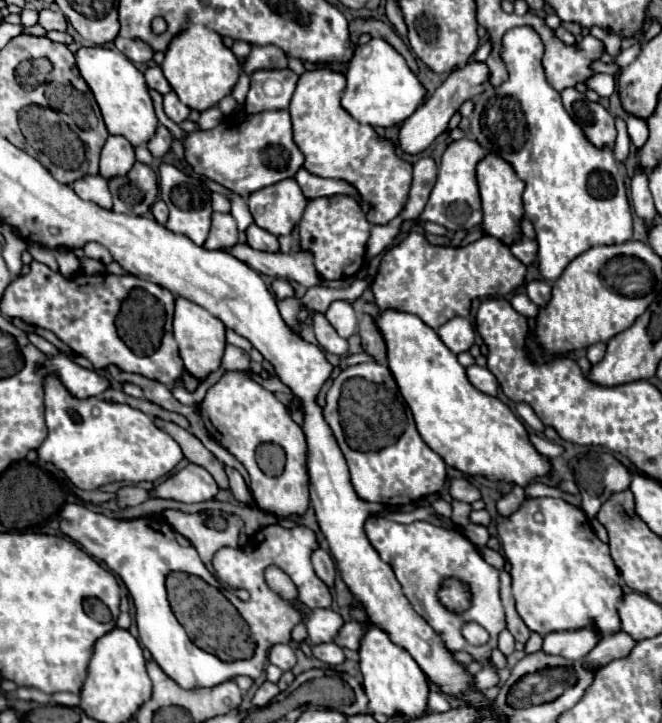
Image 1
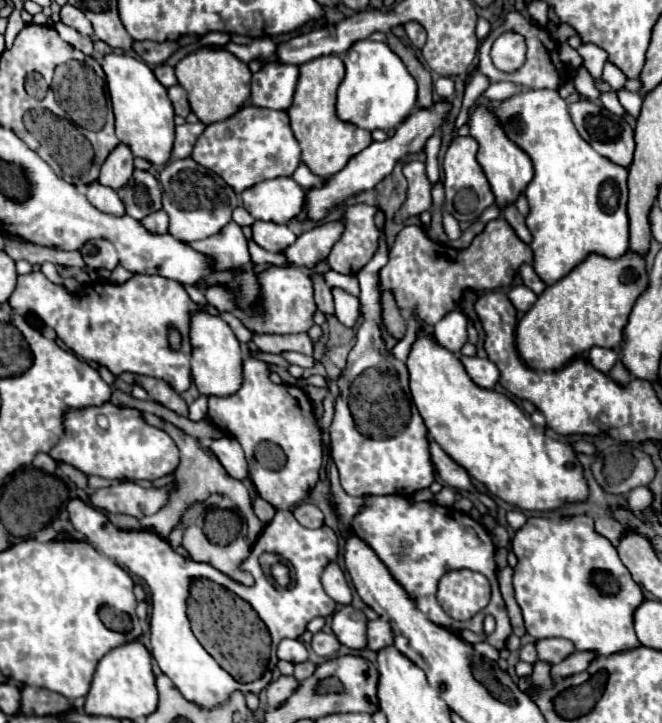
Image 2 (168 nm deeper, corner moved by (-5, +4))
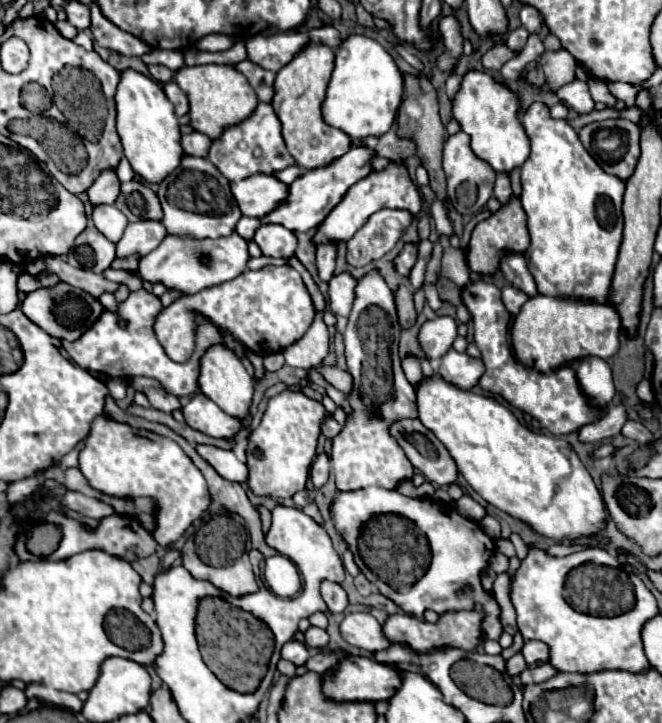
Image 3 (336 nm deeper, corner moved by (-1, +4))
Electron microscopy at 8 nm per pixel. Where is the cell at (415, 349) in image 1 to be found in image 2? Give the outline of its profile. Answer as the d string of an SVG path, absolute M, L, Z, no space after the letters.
M418 331L416 343L412 345L410 357L406 361L410 371L410 393L424 419L428 435L458 463L470 477L486 485L486 489L500 497L502 501L522 509L522 511L554 511L566 503L582 503L588 499L588 481L584 477L584 467L568 439L552 439L538 433L532 421L518 409L506 395L498 391L488 391L478 387L464 371L460 359L448 349L440 347L428 331Z

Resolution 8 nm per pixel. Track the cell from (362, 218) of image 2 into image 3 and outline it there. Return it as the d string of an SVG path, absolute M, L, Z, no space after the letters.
M380 209L368 217L368 221L346 243L346 263L352 267L364 267L370 261L388 253L402 231L408 227L412 215L408 211Z

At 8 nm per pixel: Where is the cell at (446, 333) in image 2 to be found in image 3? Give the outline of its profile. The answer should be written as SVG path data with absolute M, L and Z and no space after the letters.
M436 317L420 327L420 345L430 359L442 359L456 339L456 321L452 317Z

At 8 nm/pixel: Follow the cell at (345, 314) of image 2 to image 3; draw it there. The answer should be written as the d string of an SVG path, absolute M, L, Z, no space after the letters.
M348 273L334 275L328 283L328 297L330 297L330 309L334 315L348 317L354 301L354 287L356 279Z

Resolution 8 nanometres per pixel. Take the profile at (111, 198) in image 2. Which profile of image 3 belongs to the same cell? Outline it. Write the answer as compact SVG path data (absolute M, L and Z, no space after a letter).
M94 205L92 221L96 229L114 243L118 243L118 239L122 237L122 231L128 225L126 215L122 215L122 211L118 211L114 205Z

